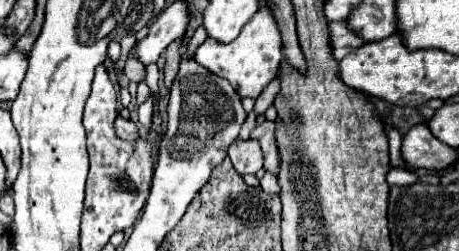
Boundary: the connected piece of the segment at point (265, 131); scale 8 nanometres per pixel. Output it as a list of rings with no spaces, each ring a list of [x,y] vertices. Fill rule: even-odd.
[[[263,120],[251,130],[251,138],[259,140],[259,146],[265,156],[265,170],[277,176],[279,166],[279,154],[277,154],[277,142],[275,142],[275,122]]]

